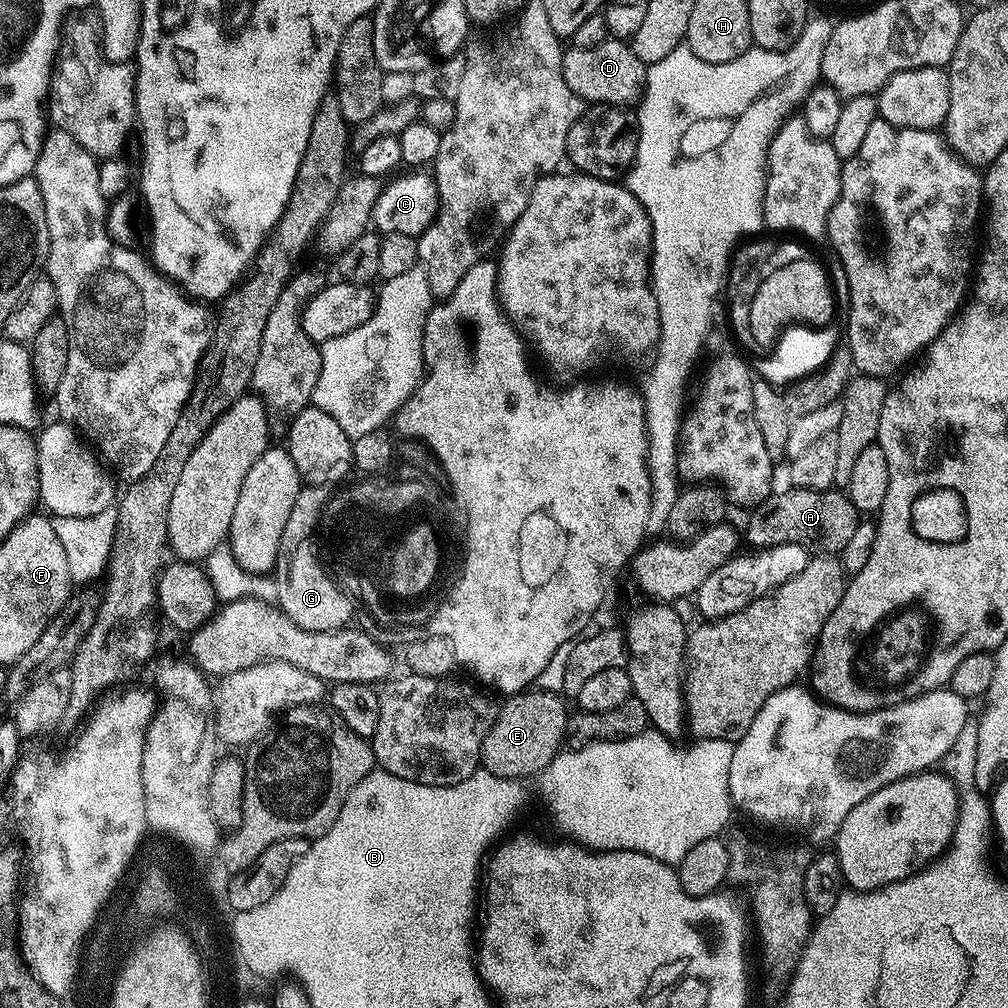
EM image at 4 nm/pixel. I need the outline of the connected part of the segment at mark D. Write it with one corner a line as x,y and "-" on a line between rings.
607,39
590,50
582,50
571,46
563,49
562,78
566,78
566,86
574,90
574,94
580,96
581,101
593,104
618,104
632,106
639,101
644,94
644,80
648,77
647,67
640,61
638,54
634,54
631,43

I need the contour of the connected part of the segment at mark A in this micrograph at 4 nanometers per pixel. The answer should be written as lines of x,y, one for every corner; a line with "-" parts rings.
809,488
786,490
770,496
751,511
748,525
742,528
742,536
749,549
797,544
816,554
836,554
843,550
861,521
858,509
847,495
834,488
820,492

